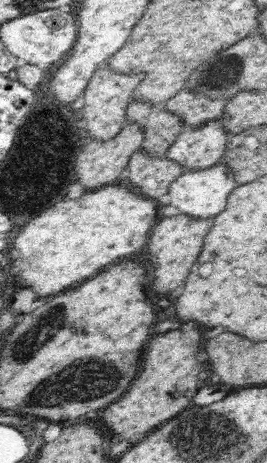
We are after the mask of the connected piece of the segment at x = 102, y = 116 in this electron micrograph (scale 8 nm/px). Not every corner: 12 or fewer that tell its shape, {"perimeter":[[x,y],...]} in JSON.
{"perimeter":[[104,61],[84,92],[88,138],[108,139],[147,72]]}

